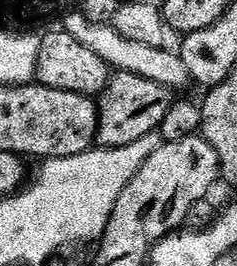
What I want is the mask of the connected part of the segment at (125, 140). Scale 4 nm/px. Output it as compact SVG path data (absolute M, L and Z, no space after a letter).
M123 70L111 73L110 81L97 99L97 145L115 150L121 146L136 144L136 140L157 132L160 124L164 124L164 116L167 115L168 108L172 108L174 101L175 95L164 84L144 80L144 76L136 76Z

